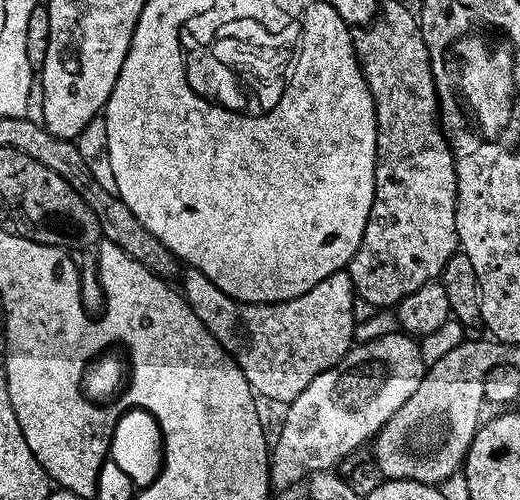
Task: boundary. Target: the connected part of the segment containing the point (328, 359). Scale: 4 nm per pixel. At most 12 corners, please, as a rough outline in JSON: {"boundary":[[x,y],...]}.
{"boundary":[[193,269],[192,313],[263,400],[289,405],[354,343],[349,270],[241,303]]}

